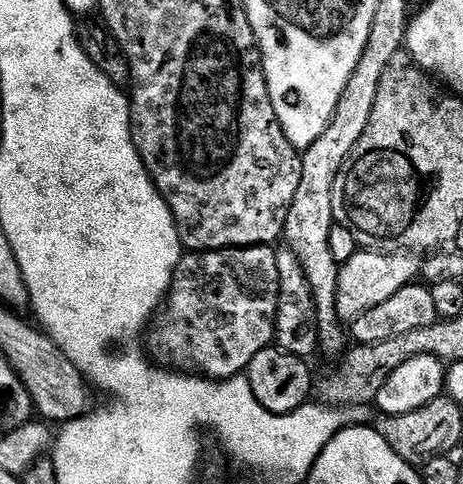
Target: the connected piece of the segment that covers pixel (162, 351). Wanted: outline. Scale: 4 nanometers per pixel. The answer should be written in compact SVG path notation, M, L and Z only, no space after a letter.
M259 245L183 254L164 300L166 319L159 321L150 339L149 354L155 360L163 359L158 361L167 368L197 373L215 381L241 376L249 367L252 357L271 346L274 340L274 318L278 315L280 298L278 255L274 250L273 246Z

